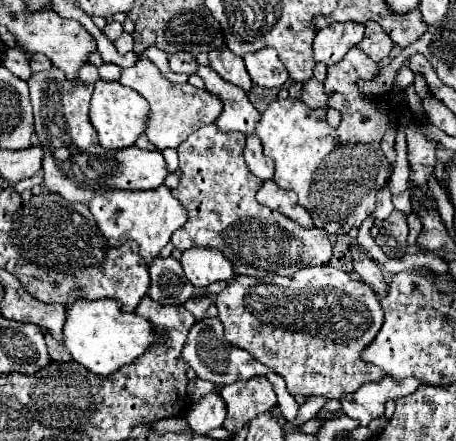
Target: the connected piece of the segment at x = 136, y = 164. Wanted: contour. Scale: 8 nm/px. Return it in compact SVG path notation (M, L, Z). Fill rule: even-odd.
M57 67L47 71L33 73L27 81L31 91L31 105L35 117L35 133L45 149L43 157L43 177L49 191L59 193L71 203L89 203L97 189L115 187L115 189L155 189L163 185L167 177L167 169L163 169L163 155L159 151L143 151L137 147L125 149L123 153L107 153L97 141L97 133L89 121L89 99L93 93L93 85L85 85L81 81L67 81L65 73Z

